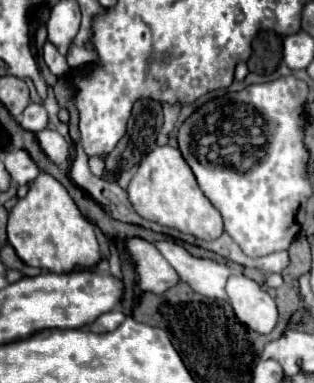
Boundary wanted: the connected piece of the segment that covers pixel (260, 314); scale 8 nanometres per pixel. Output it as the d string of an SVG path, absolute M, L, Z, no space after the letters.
M241 274L227 280L227 296L235 316L259 334L269 334L277 324L275 300L261 286Z

